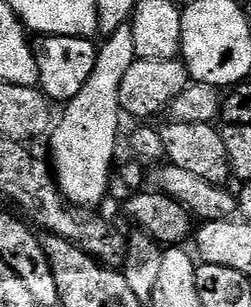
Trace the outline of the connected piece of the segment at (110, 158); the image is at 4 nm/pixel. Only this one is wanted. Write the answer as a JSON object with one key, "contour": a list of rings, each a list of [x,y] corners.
{"contour":[[[131,23],[118,26],[114,34],[103,37],[96,53],[94,70],[86,78],[86,86],[63,105],[61,114],[51,129],[52,156],[56,183],[69,204],[77,208],[95,209],[108,192],[112,180],[112,163],[116,160],[116,139],[120,136],[120,83],[126,70],[137,60],[134,50],[134,30]]]}

